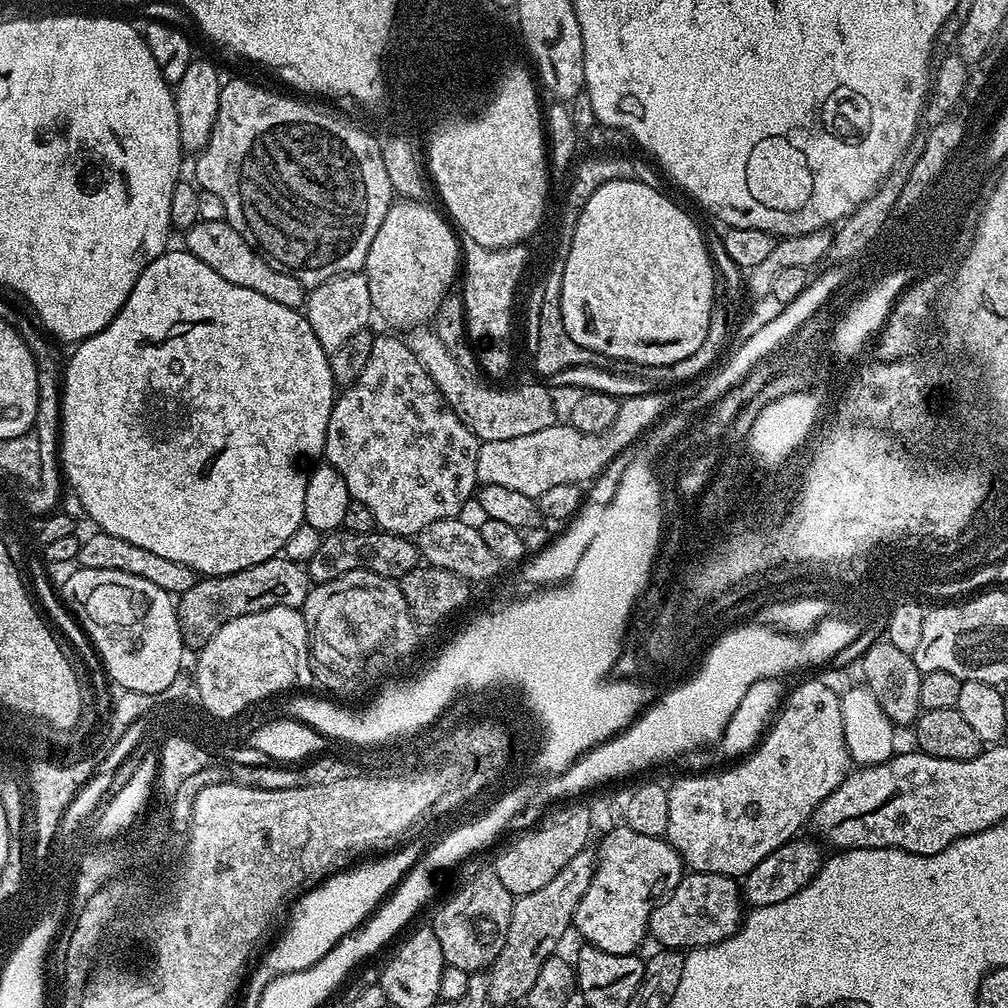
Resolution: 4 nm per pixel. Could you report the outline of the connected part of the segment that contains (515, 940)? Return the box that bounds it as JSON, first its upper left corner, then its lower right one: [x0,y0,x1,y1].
[488,849,595,1006]

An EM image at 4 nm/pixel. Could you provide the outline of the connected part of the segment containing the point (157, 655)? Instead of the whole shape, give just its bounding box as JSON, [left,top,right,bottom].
[59,566,186,695]

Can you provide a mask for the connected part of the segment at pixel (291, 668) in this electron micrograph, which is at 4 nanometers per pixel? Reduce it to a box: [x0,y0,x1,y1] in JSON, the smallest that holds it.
[194,606,314,719]

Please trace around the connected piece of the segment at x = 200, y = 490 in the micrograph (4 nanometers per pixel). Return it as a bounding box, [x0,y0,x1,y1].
[59,250,338,577]

